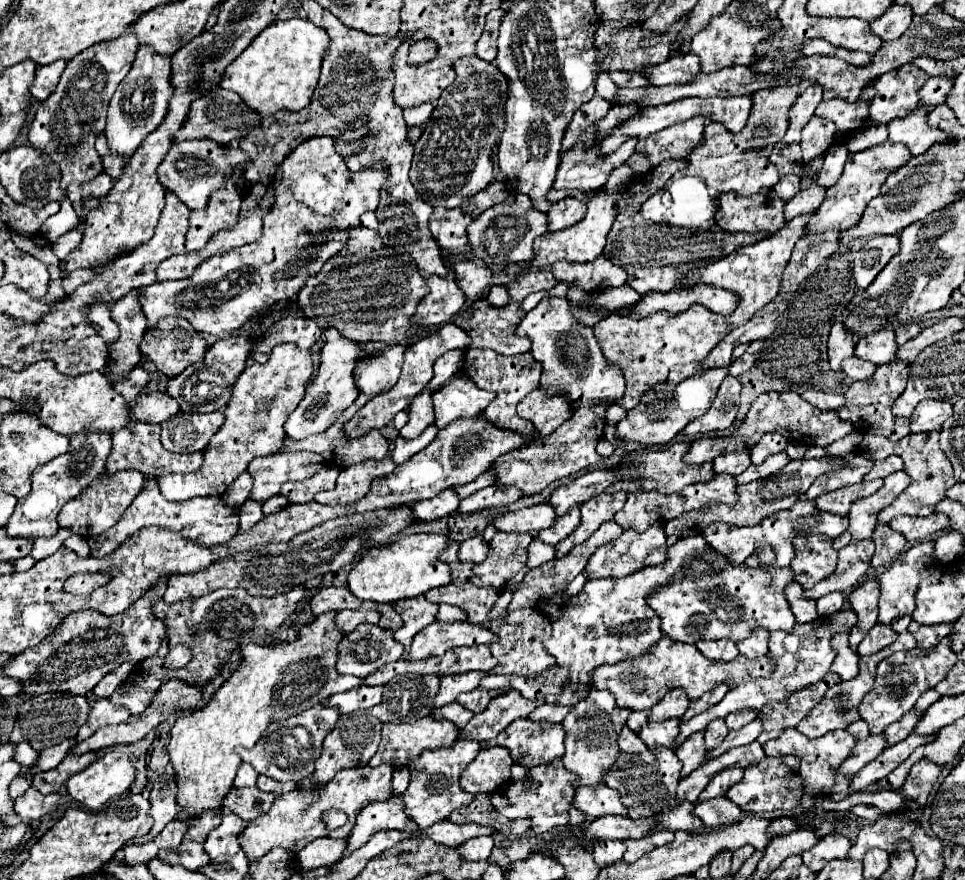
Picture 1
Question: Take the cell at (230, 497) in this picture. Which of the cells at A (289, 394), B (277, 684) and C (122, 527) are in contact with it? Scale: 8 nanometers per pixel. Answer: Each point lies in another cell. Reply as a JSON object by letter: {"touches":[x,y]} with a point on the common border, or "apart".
{"A":{"touches":[233,480]},"B":"apart","C":{"touches":[228,504]}}

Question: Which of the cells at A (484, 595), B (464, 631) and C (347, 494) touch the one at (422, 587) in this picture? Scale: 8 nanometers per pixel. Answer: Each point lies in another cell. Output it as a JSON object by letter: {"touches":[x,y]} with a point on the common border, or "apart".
{"A":{"touches":[446,564]},"B":"apart","C":"apart"}

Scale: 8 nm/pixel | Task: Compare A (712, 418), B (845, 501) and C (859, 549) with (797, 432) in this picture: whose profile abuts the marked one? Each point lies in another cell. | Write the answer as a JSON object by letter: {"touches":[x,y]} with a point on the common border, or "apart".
{"A":{"touches":[697,437]},"B":"apart","C":"apart"}

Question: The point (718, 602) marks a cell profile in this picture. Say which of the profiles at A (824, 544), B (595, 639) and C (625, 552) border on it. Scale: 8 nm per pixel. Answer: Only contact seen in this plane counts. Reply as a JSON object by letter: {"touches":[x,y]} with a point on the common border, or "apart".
{"A":{"touches":[792,572]},"B":{"touches":[653,590]},"C":"apart"}

